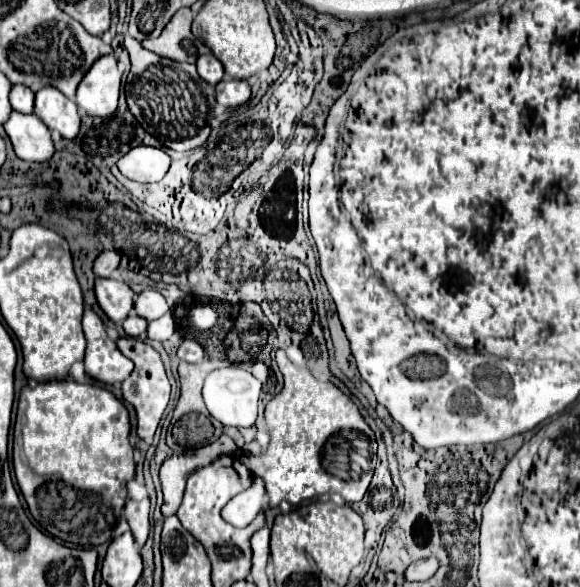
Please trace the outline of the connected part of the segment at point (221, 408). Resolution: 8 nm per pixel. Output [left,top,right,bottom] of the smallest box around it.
[203,367,261,427]

